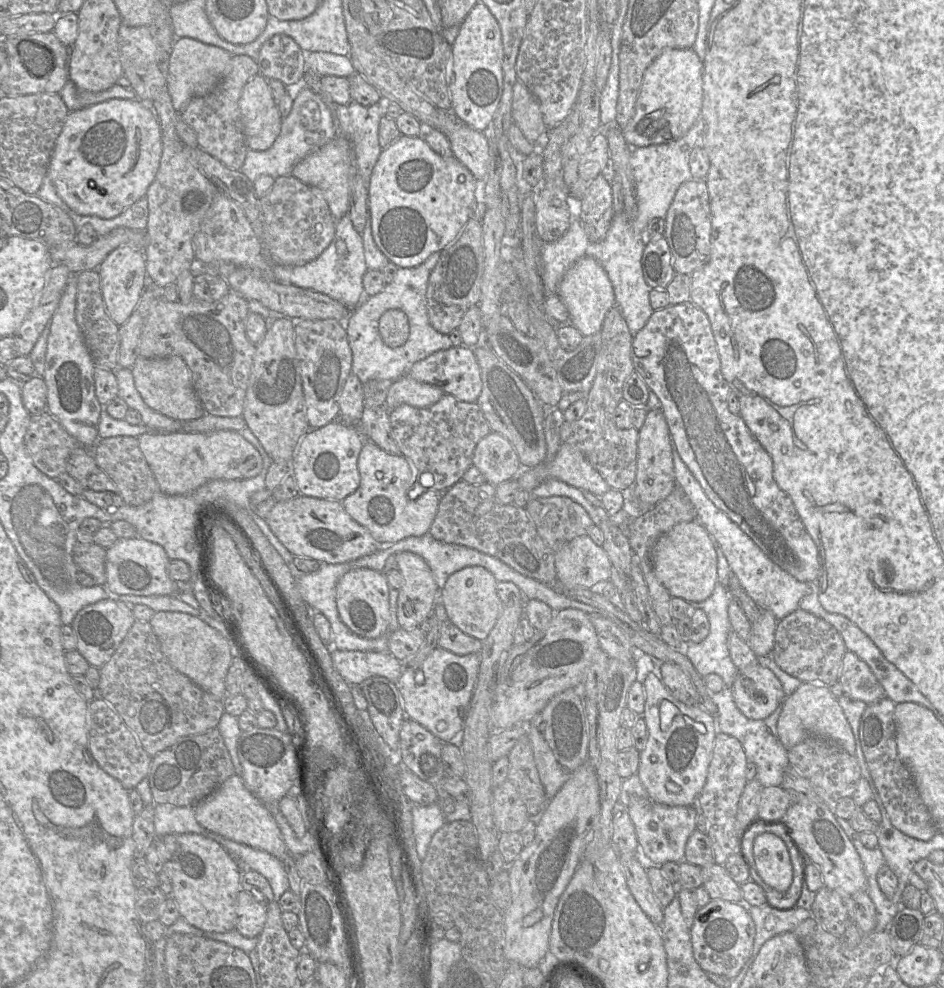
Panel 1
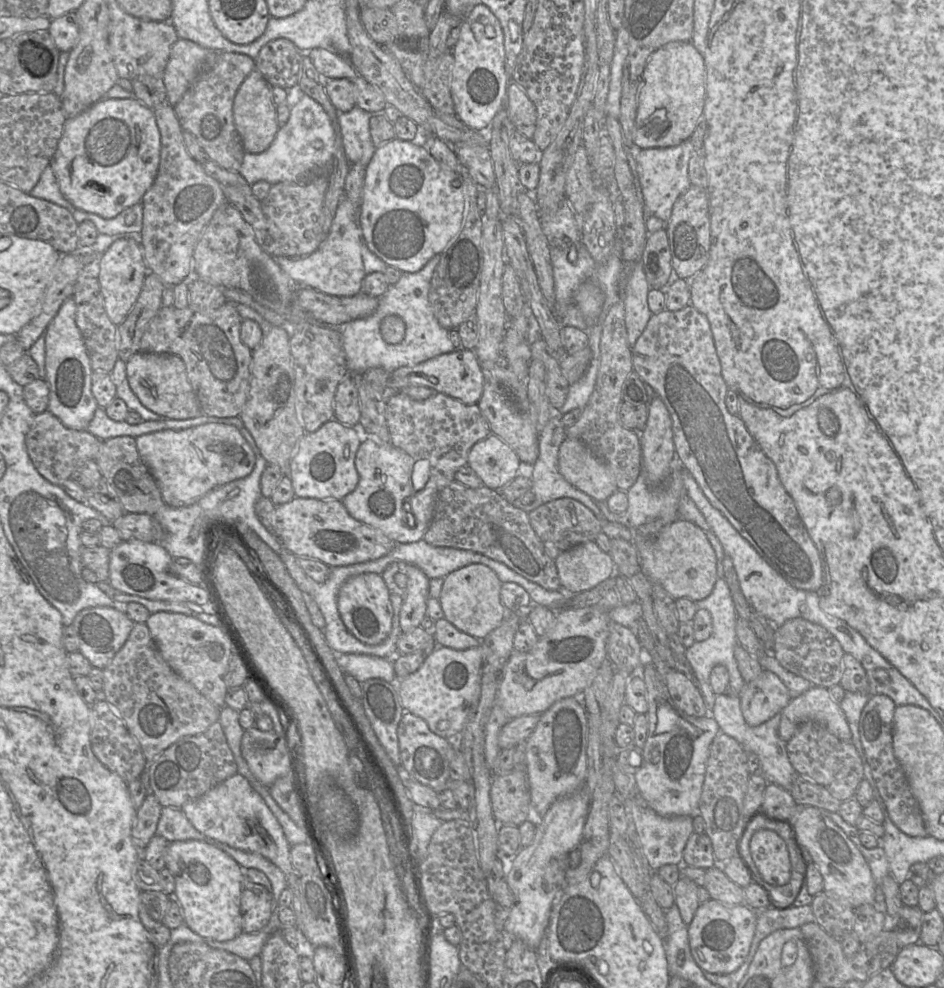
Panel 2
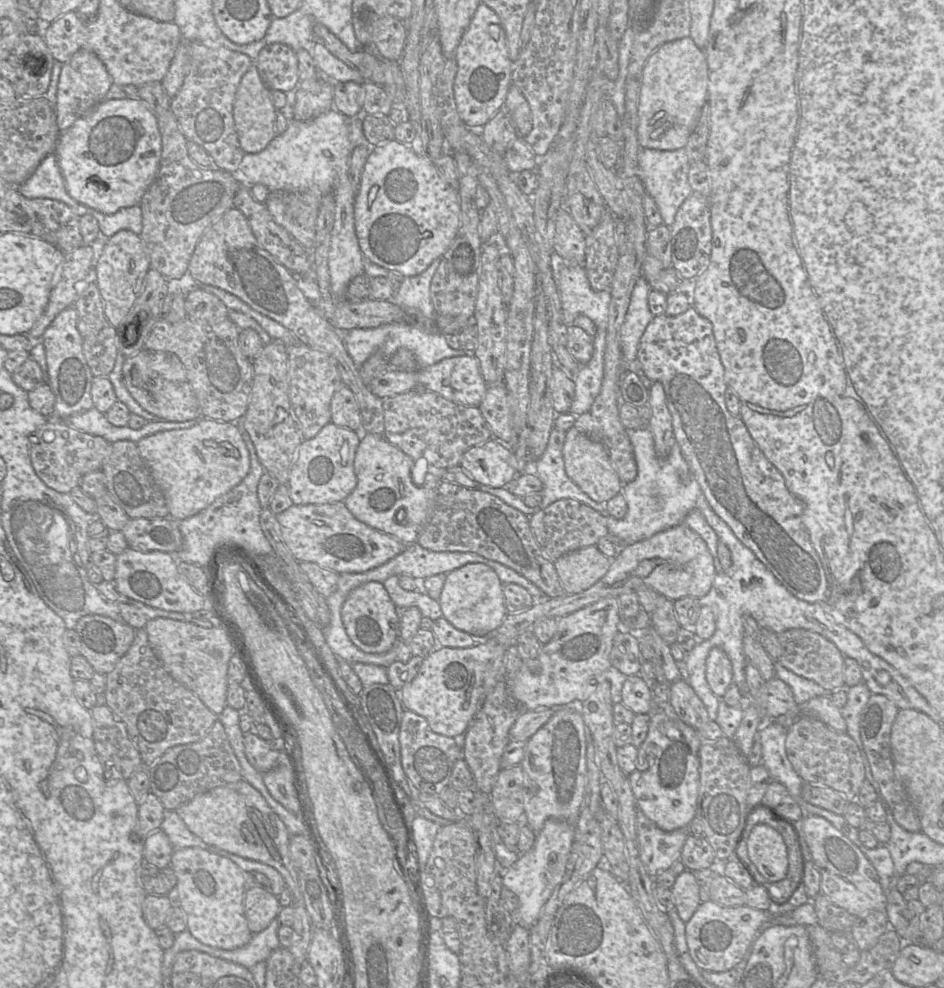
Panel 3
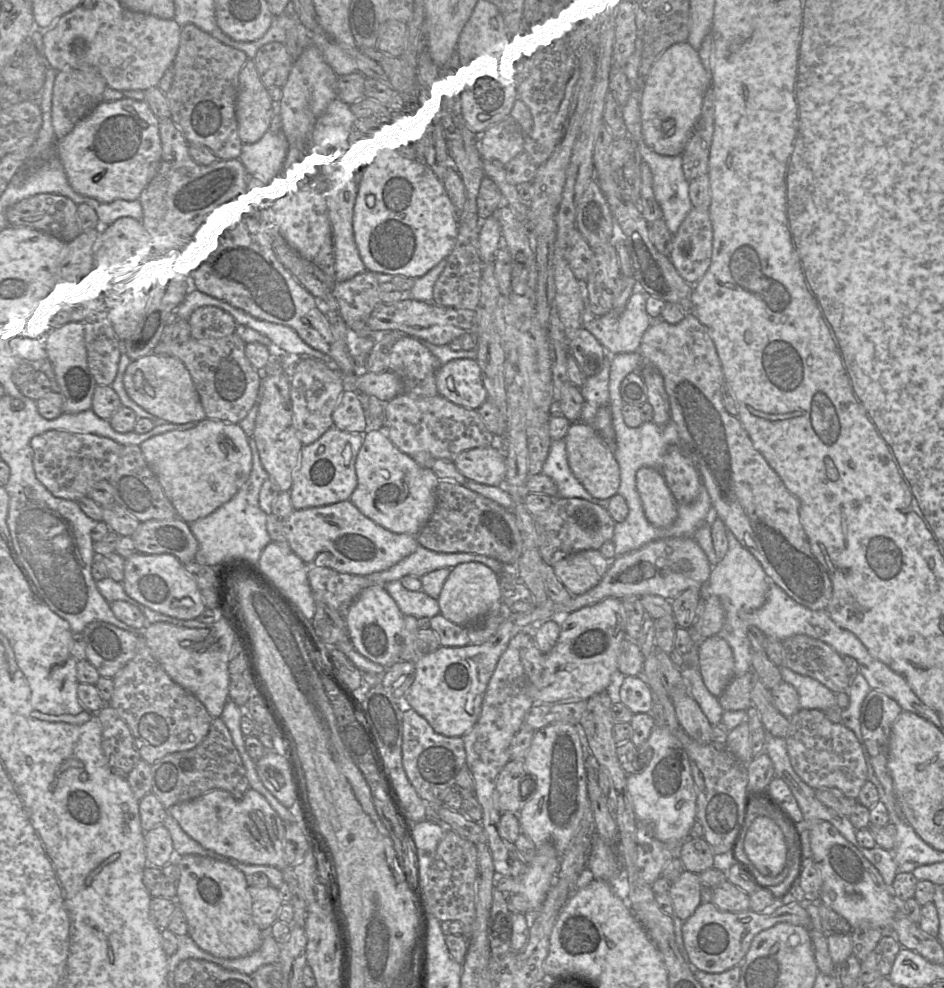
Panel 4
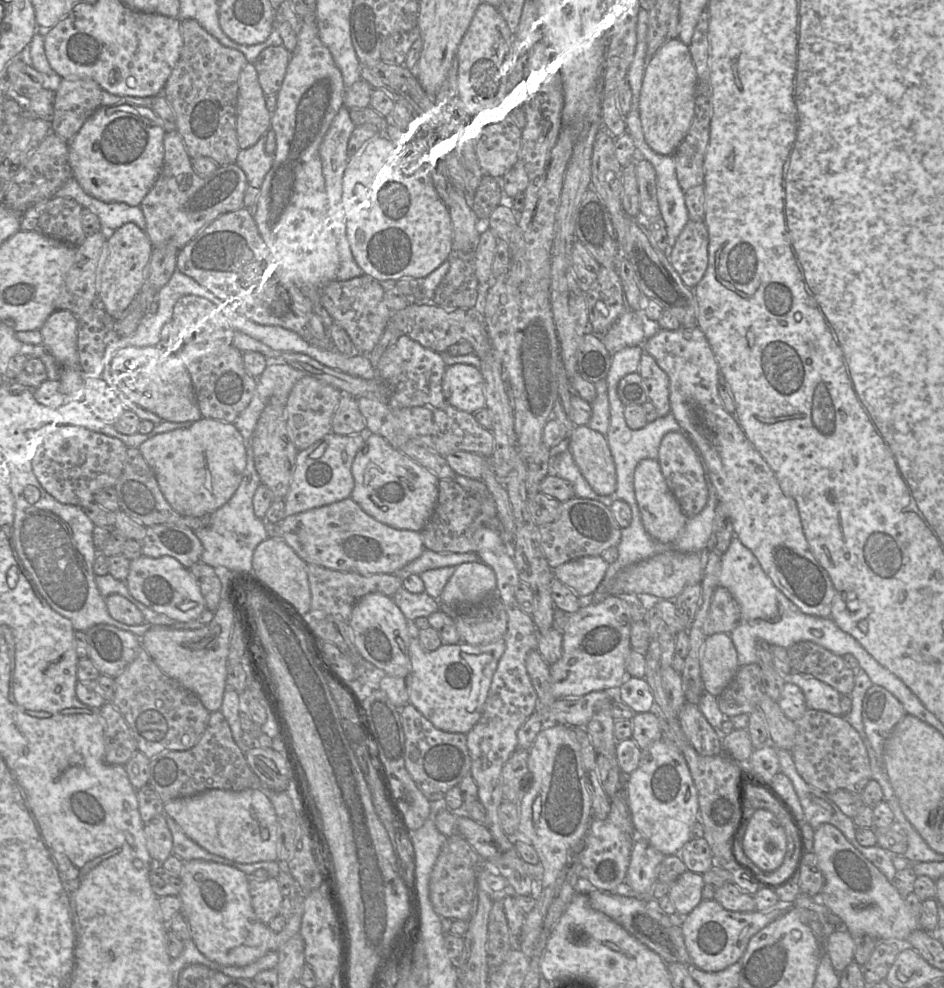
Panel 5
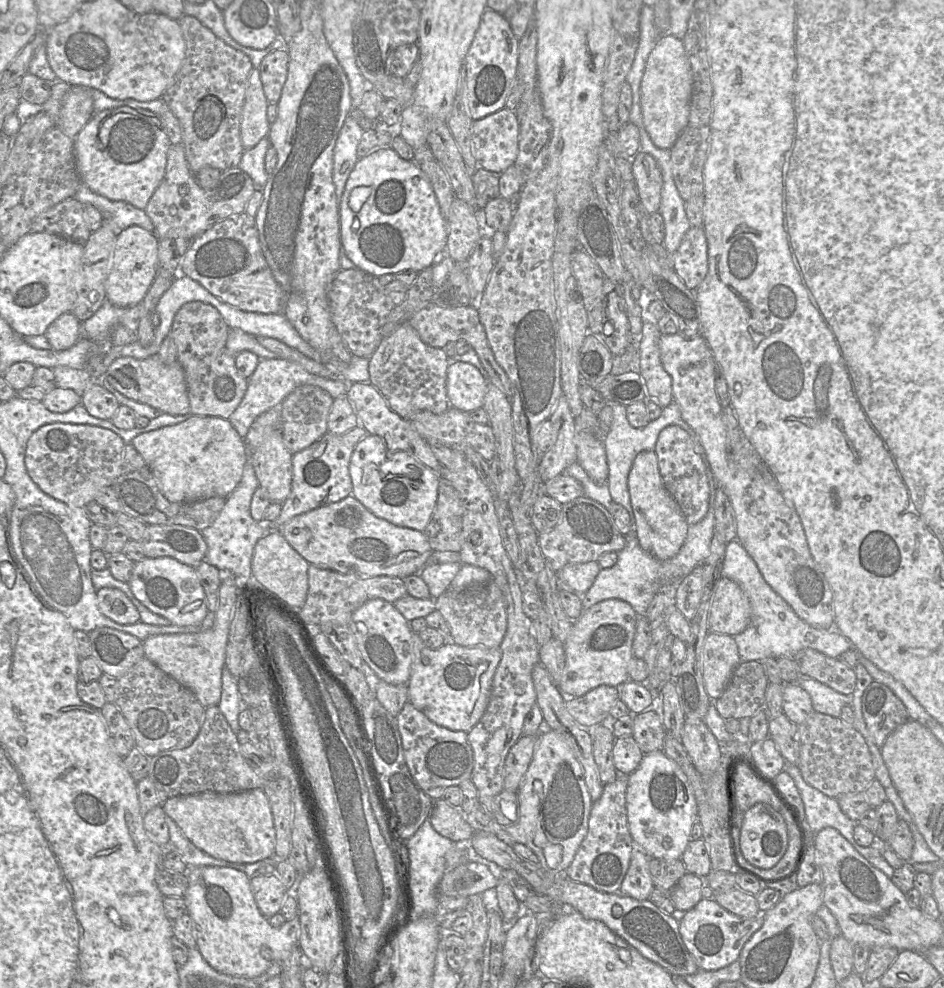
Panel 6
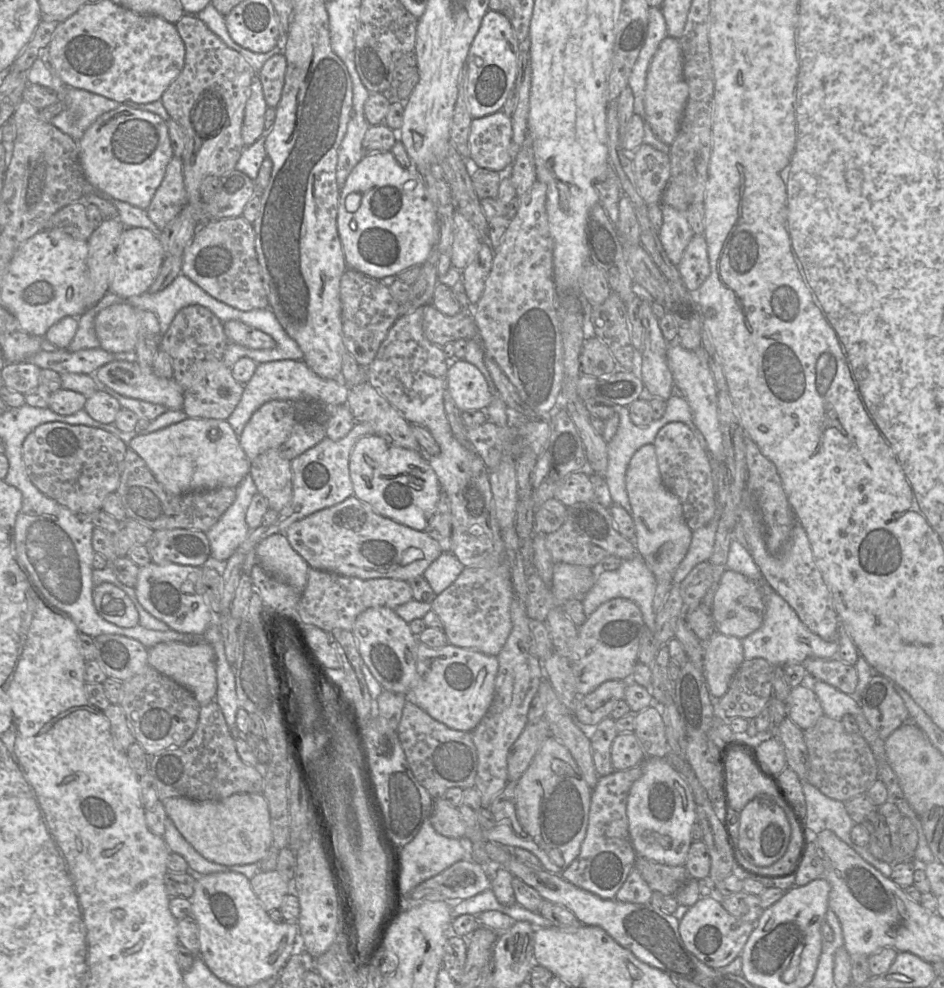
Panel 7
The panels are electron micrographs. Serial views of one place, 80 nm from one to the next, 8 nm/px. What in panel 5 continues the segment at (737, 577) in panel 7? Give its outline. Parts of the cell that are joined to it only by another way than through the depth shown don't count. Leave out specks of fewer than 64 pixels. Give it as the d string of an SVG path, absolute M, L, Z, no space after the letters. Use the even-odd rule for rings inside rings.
M718 586L711 599L705 622L705 635L730 633L740 621L740 607L732 594L723 586Z

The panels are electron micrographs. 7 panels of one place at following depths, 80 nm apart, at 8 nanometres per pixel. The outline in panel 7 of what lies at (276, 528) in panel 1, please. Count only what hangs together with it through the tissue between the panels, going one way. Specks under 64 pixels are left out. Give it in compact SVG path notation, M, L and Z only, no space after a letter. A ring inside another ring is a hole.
M354 495L294 522L286 529L285 536L310 568L362 580L390 578L408 582L423 576L429 565L443 553L438 542L425 531L414 530L380 515Z

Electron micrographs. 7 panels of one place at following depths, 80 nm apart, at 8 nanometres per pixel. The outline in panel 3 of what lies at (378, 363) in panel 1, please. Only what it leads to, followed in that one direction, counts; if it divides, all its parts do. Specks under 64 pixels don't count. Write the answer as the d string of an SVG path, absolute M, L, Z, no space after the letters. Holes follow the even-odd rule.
M441 257L435 259L422 273L405 277L401 286L394 293L391 301L411 315L412 319L409 323L390 323L377 328L356 328L345 332L344 343L357 368L374 353L383 353L390 359L400 347L413 353L419 368L434 365L445 358L474 355L474 351L450 348L446 336L440 333L436 327L435 319L438 314L432 304L430 286L440 262Z

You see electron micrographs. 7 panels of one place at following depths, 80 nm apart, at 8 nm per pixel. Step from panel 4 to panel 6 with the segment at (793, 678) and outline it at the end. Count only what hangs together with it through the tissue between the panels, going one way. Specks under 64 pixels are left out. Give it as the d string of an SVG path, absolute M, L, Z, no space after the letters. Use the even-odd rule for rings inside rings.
M800 674L795 683L809 694L814 711L840 717L842 708L851 706L851 695L841 694L809 676Z

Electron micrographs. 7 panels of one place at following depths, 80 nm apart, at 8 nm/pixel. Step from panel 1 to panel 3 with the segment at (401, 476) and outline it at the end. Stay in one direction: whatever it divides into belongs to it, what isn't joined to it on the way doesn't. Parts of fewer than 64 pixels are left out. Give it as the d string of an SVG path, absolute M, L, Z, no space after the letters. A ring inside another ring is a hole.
M367 433L360 441L354 460L357 485L344 500L357 520L395 537L404 545L417 542L433 512L439 482L427 471L422 486L415 485L413 467L412 458L388 442L384 435Z

